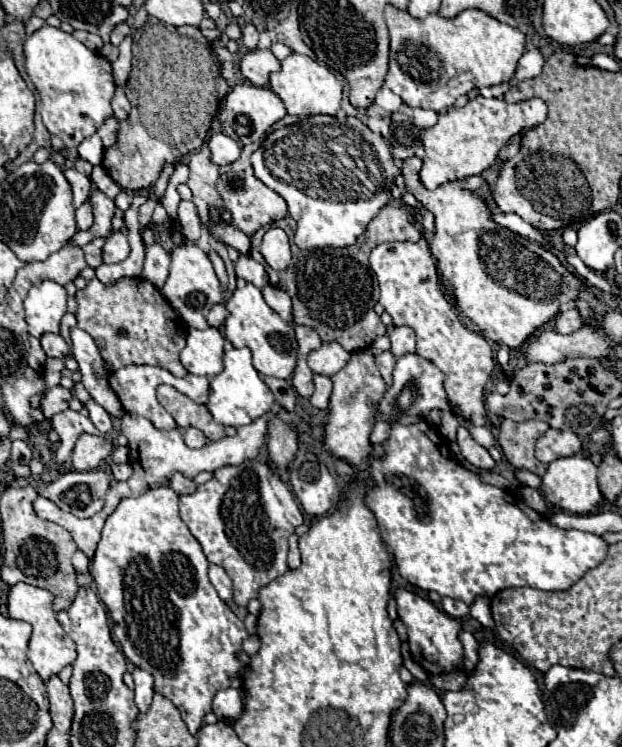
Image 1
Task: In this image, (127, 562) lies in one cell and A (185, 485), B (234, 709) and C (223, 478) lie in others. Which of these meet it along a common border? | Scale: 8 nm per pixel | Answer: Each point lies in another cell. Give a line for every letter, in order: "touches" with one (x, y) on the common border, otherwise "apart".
A: touches (172, 490)
B: touches (215, 695)
C: touches (191, 532)

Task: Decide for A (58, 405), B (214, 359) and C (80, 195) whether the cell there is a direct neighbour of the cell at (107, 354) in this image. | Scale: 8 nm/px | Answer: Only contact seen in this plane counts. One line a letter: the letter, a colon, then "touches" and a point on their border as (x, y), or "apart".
A: apart
B: touches (181, 351)
C: apart

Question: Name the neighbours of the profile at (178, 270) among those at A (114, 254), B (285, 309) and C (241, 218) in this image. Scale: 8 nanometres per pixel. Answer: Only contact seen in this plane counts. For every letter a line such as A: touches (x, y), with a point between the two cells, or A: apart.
A: apart
B: apart
C: apart

